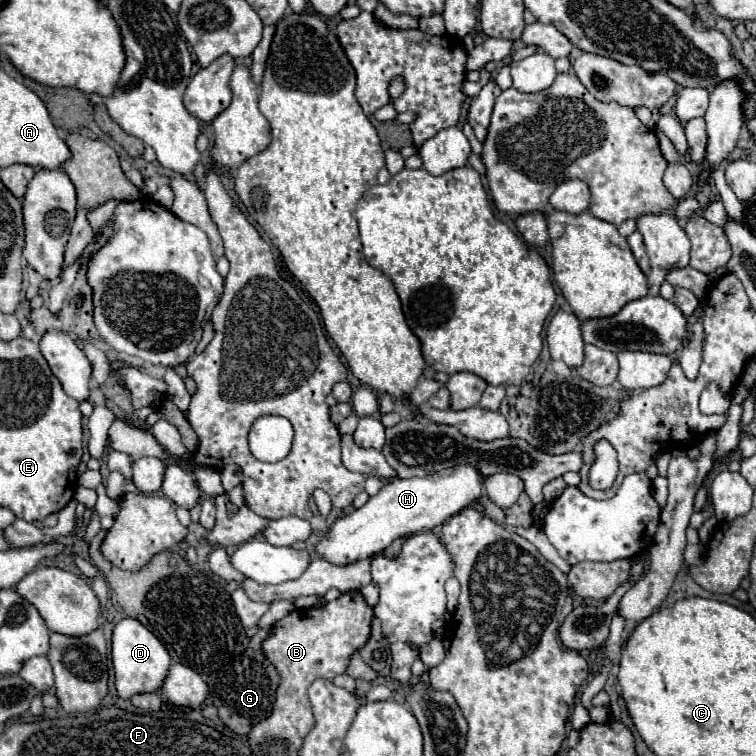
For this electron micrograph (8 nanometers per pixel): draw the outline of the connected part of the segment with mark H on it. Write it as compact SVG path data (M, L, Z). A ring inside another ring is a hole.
M456 465L428 477L386 481L384 487L360 509L336 519L330 531L316 543L314 551L332 565L348 565L370 557L376 551L386 549L398 537L442 525L452 513L458 513L464 505L470 505L482 495L482 481L484 477L476 473L474 465Z

